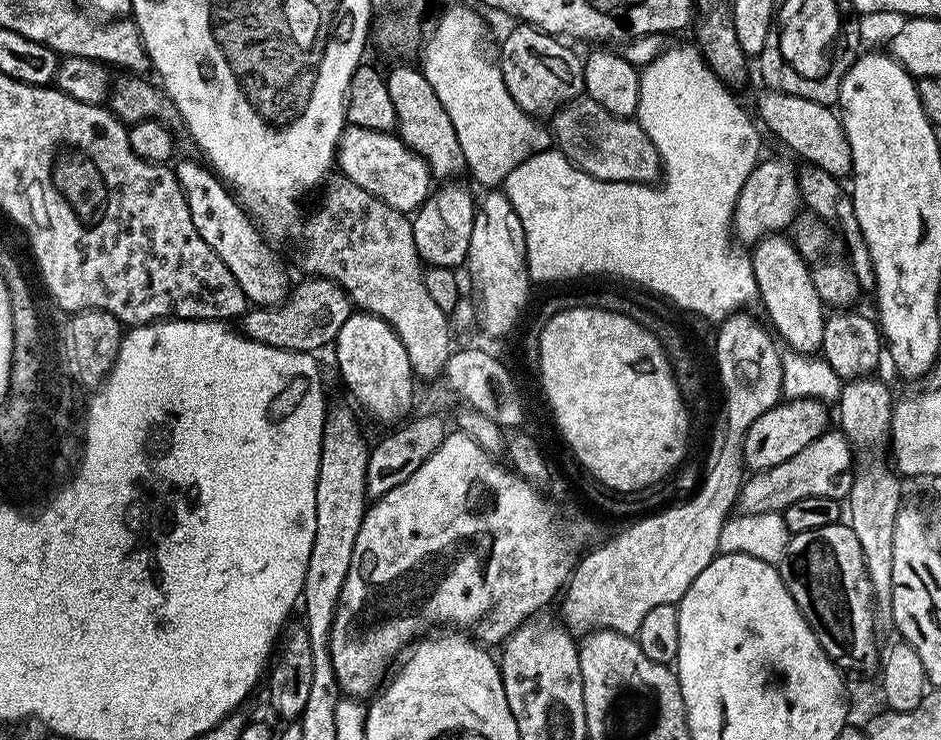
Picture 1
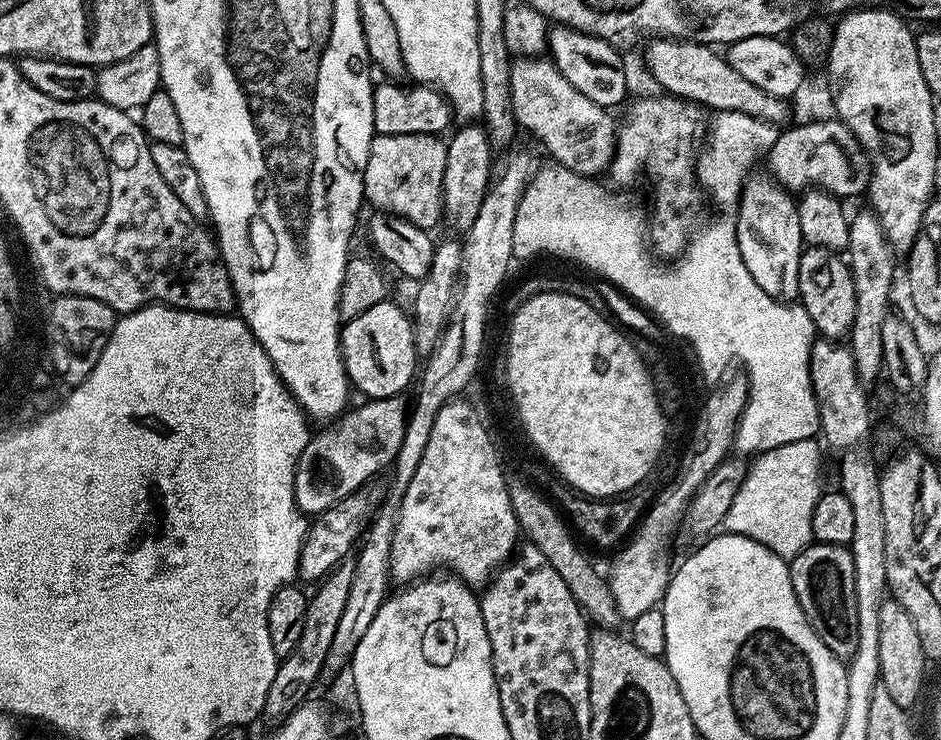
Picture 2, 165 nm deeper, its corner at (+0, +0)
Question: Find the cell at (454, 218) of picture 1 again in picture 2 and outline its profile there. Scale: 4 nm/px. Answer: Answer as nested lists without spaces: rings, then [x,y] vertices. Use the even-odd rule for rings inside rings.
[[[468,122],[460,126],[454,136],[449,138],[445,148],[446,167],[443,170],[444,203],[442,214],[458,232],[468,231],[482,208],[482,200],[488,192],[488,185],[494,170],[494,151],[483,125]]]

